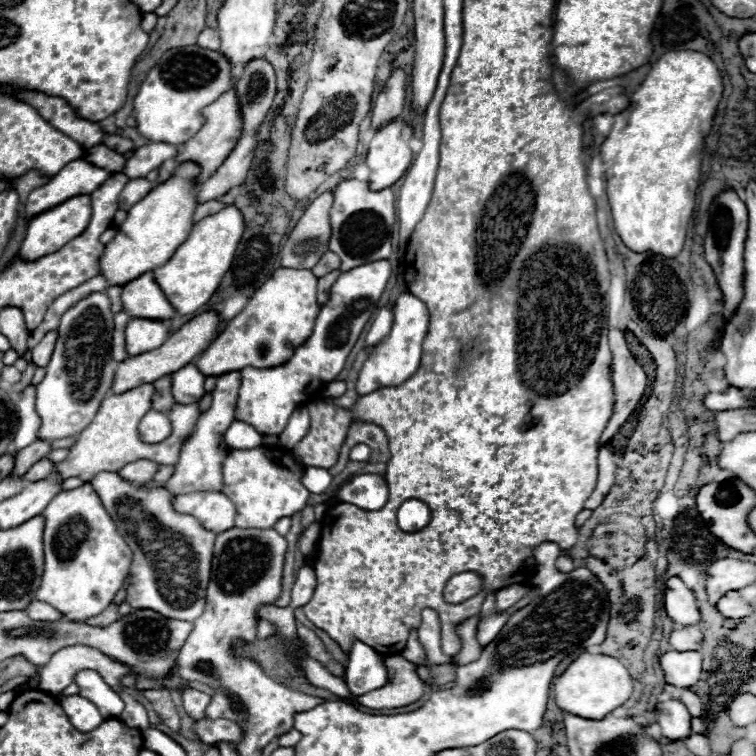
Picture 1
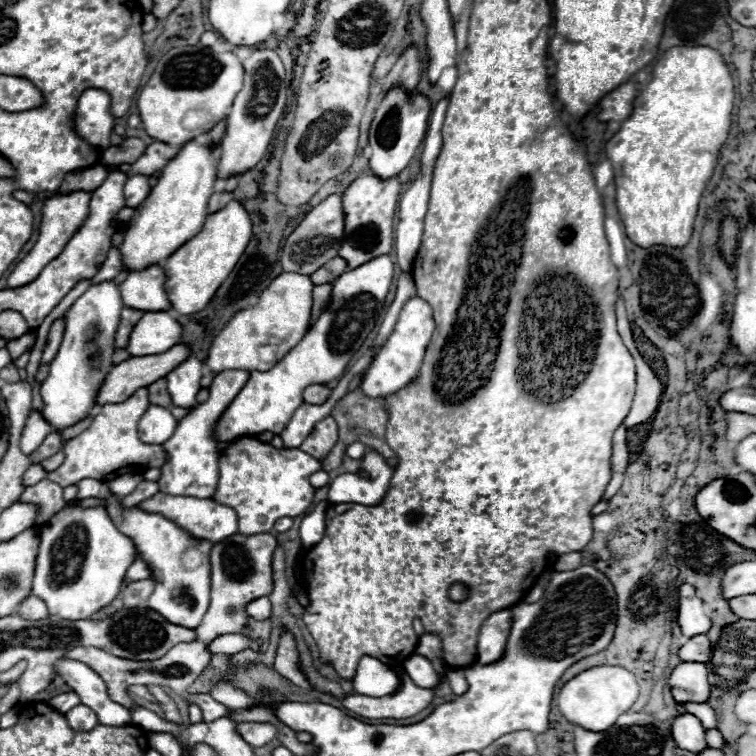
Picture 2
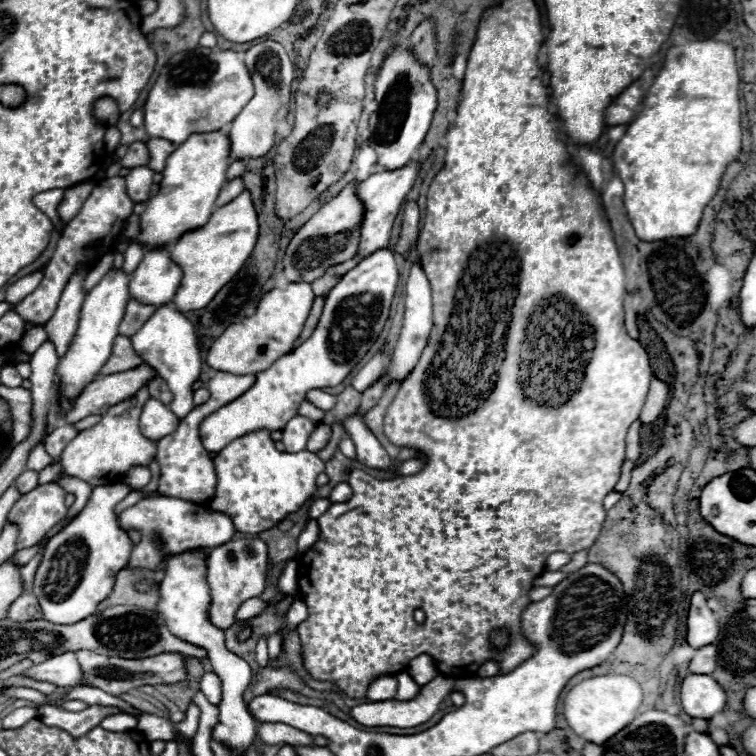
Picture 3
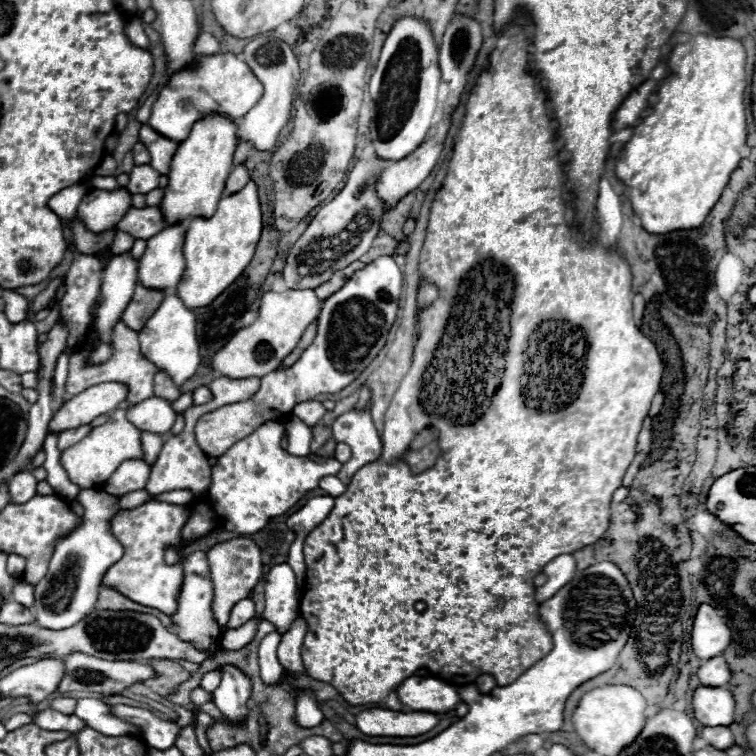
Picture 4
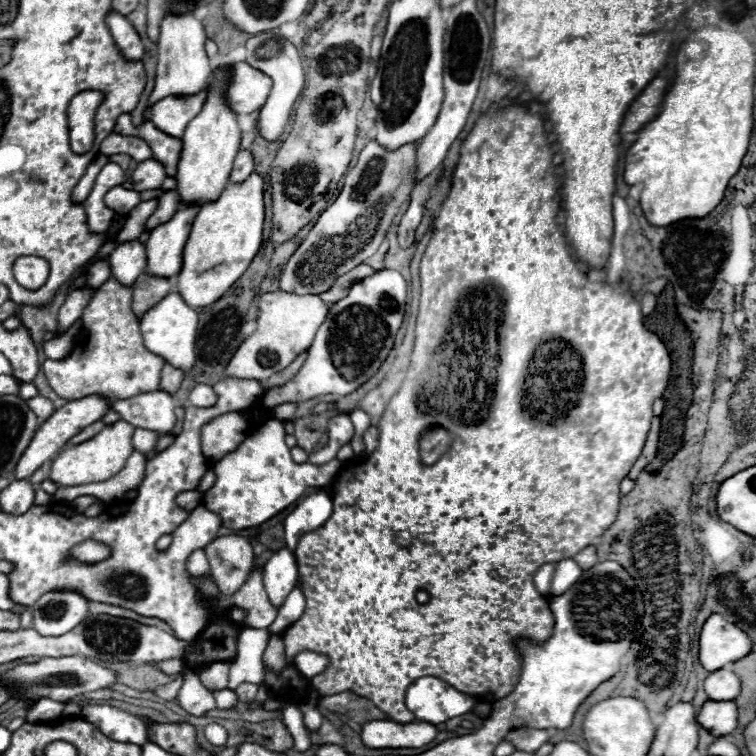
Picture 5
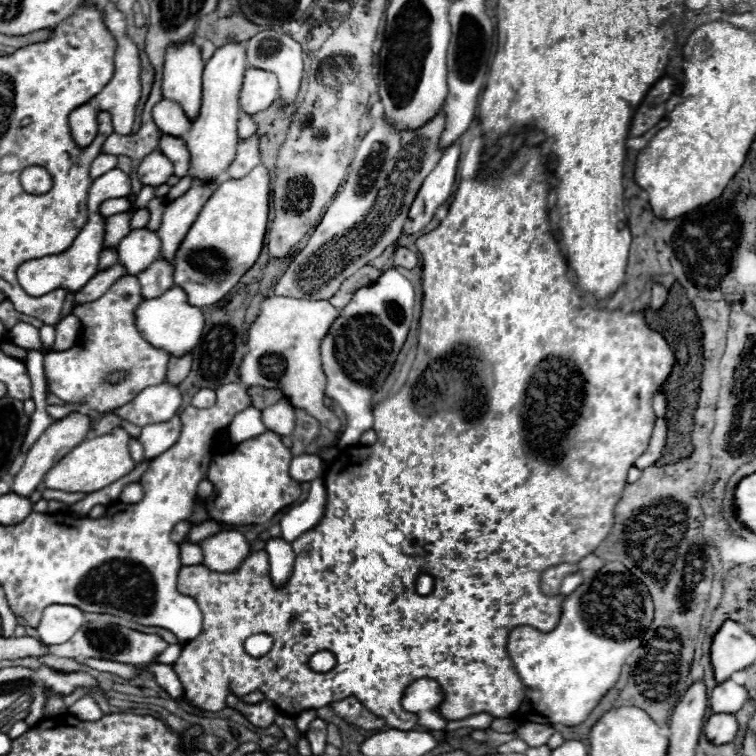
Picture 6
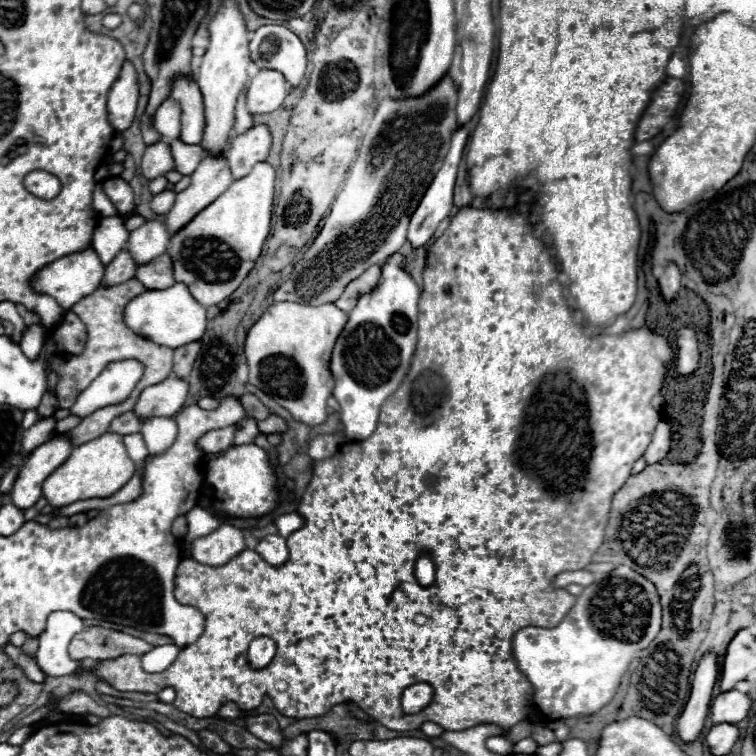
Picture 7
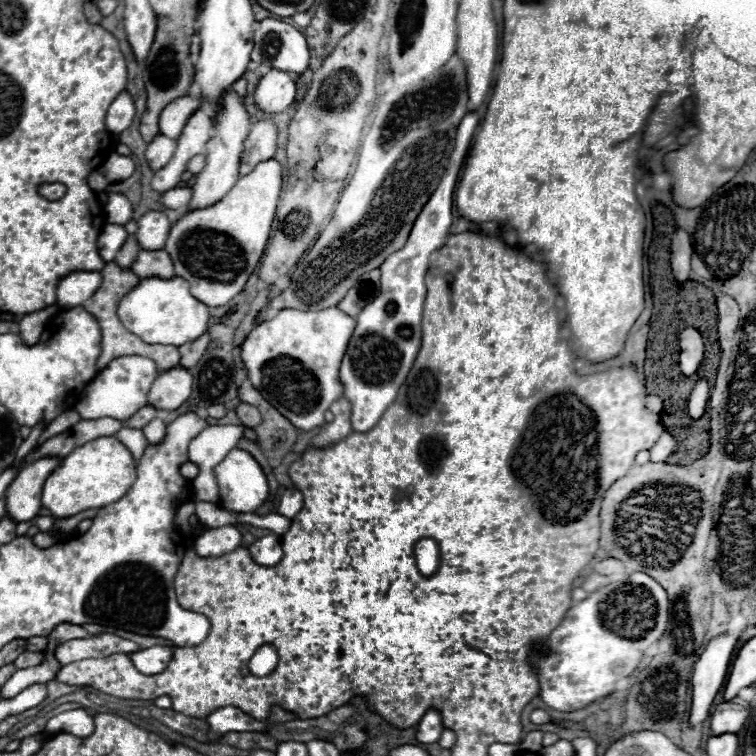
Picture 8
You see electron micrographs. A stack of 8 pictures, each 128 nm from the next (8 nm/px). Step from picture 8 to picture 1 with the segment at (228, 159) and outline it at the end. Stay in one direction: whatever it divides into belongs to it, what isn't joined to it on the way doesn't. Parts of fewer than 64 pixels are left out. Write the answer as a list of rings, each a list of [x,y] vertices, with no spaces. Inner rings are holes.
[[[146,272],[122,286],[122,306],[132,318],[168,320],[176,316],[176,310],[156,284],[154,272]]]

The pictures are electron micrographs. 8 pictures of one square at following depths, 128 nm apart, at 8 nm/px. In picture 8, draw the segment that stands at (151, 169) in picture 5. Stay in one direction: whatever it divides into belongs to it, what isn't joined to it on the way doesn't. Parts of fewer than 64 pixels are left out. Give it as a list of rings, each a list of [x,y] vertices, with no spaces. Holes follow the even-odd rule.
[[[156,134],[156,138],[152,138],[152,142],[148,142],[146,160],[152,170],[160,170],[162,166],[166,166],[172,160],[174,152],[176,152],[176,140],[168,140],[168,136]]]

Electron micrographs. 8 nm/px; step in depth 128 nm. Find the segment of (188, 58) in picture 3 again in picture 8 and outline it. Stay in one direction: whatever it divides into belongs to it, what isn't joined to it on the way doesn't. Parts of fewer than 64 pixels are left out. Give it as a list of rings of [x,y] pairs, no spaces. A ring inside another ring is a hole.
[[[272,70],[256,86],[256,106],[268,114],[284,112],[296,100],[296,82],[282,70]],[[182,96],[180,100],[172,100],[172,104],[168,104],[160,114],[160,134],[178,140],[184,130],[184,122],[200,108],[200,104],[200,98],[194,96]]]

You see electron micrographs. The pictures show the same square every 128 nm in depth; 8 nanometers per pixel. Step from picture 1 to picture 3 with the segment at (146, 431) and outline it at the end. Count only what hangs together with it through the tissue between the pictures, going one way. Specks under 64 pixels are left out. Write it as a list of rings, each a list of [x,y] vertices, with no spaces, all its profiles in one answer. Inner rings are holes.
[[[150,398],[140,412],[140,432],[150,440],[160,440],[178,428],[178,418],[160,400]]]

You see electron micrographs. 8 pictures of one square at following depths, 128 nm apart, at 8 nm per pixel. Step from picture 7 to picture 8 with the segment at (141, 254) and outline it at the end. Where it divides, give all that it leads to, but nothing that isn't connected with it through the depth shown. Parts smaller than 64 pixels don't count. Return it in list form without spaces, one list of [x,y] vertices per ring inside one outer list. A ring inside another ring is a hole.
[[[150,210],[138,220],[138,232],[134,234],[134,238],[138,240],[142,250],[164,248],[170,228],[172,228],[172,224],[164,212]]]

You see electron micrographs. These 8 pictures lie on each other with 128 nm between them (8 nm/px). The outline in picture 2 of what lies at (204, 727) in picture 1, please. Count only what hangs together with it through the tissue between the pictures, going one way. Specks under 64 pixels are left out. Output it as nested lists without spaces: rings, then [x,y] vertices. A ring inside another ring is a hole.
[[[242,722],[238,732],[248,744],[252,744],[252,748],[260,748],[278,738],[278,728],[268,722]]]

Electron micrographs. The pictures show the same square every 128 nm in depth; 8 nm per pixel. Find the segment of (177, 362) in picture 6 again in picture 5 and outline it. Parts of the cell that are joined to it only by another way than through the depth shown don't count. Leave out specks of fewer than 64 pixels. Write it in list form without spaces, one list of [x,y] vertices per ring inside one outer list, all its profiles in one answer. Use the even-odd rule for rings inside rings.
[[[166,364],[162,368],[162,378],[160,378],[160,390],[166,390],[166,392],[176,392],[180,388],[180,382],[184,378],[184,372],[174,368],[172,364]]]

